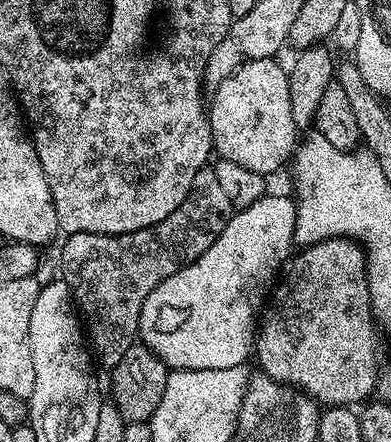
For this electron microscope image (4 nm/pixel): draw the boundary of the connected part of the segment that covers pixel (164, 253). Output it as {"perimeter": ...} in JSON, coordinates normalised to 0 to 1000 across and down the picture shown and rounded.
{"perimeter":[[[529,378],[501,387],[501,405],[491,405],[491,423],[481,432],[471,459],[460,459],[460,468],[450,468],[450,477],[440,477],[440,486],[430,486],[430,495],[409,495],[409,505],[399,505],[389,514],[368,514],[358,523],[327,523],[325,527],[182,527],[166,538],[169,548],[159,554],[159,618],[153,618],[153,627],[156,633],[174,640],[174,649],[184,658],[189,688],[215,719],[215,753],[225,765],[228,787],[258,833],[263,826],[271,839],[292,837],[297,821],[307,821],[307,812],[317,812],[322,796],[355,769],[358,704],[368,695],[368,676],[379,676],[384,661],[396,656],[399,649],[409,649],[409,640],[419,640],[419,631],[430,631],[430,622],[450,622],[450,613],[501,595],[512,586],[512,577],[522,577],[522,568],[532,568],[532,559],[542,559],[542,550],[552,550],[552,541],[563,541],[563,523],[573,523],[573,514],[583,514],[583,505],[601,480],[598,462],[583,450],[578,434],[565,428],[563,412],[552,407],[552,387],[542,378]]]}

